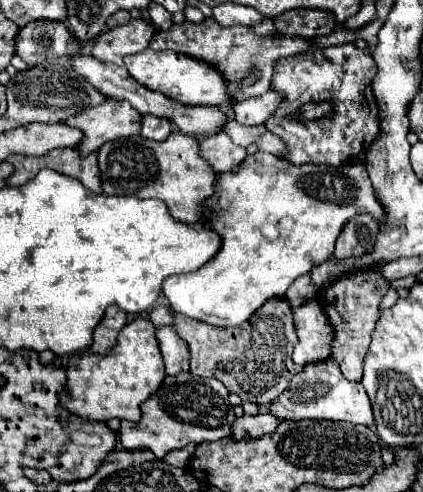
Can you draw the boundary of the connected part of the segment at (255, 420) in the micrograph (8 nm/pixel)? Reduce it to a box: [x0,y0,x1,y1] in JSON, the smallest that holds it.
[232,413,282,439]

